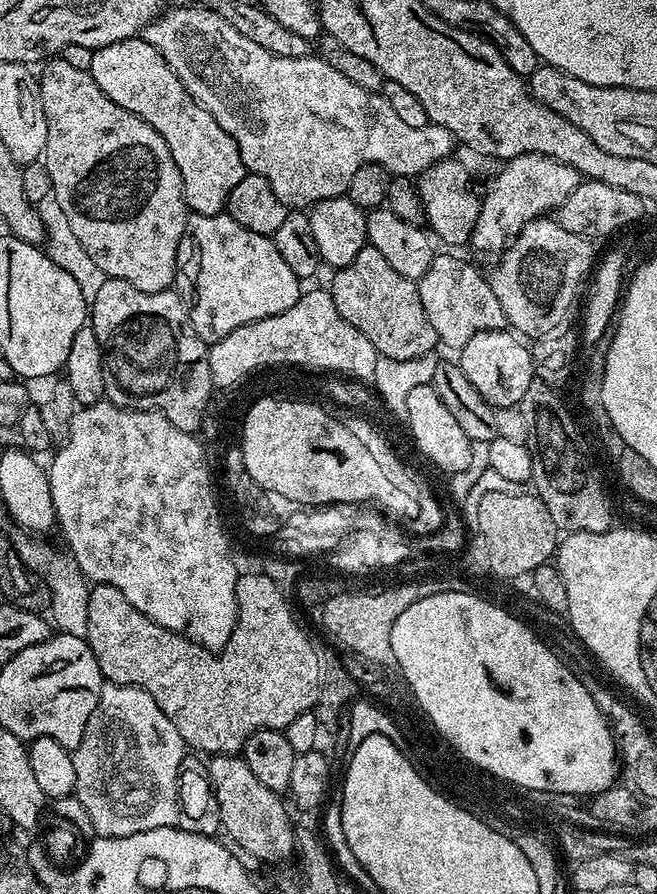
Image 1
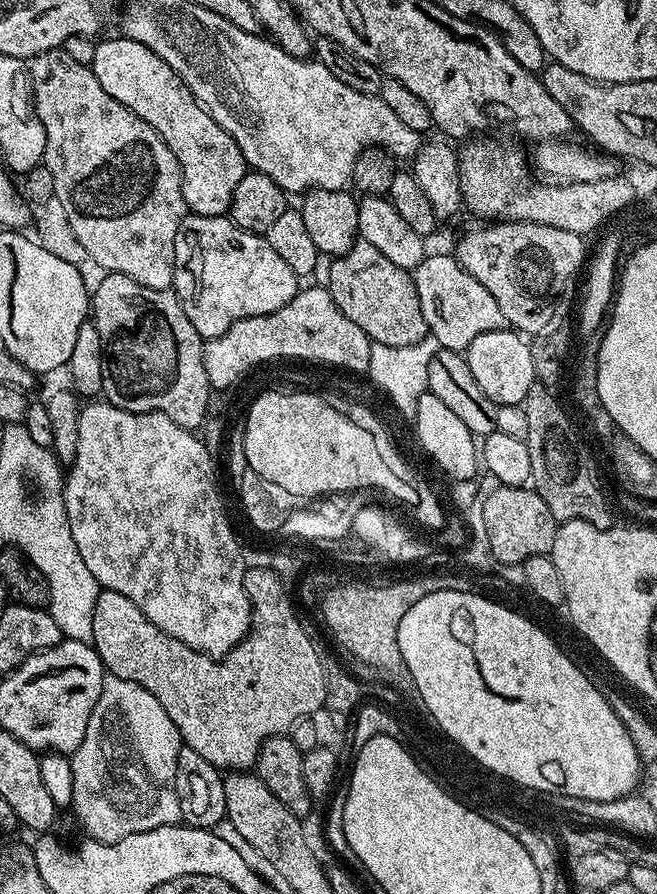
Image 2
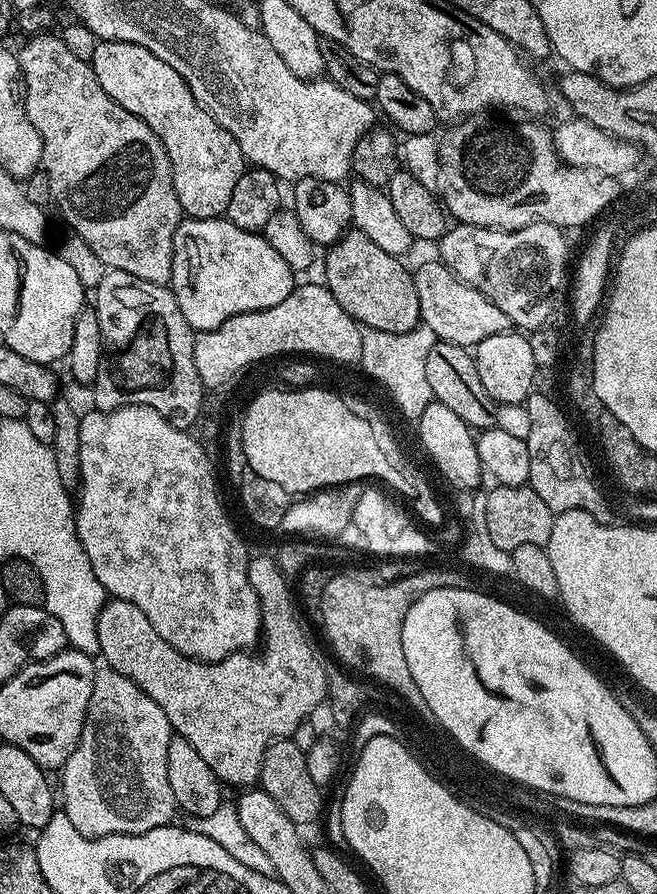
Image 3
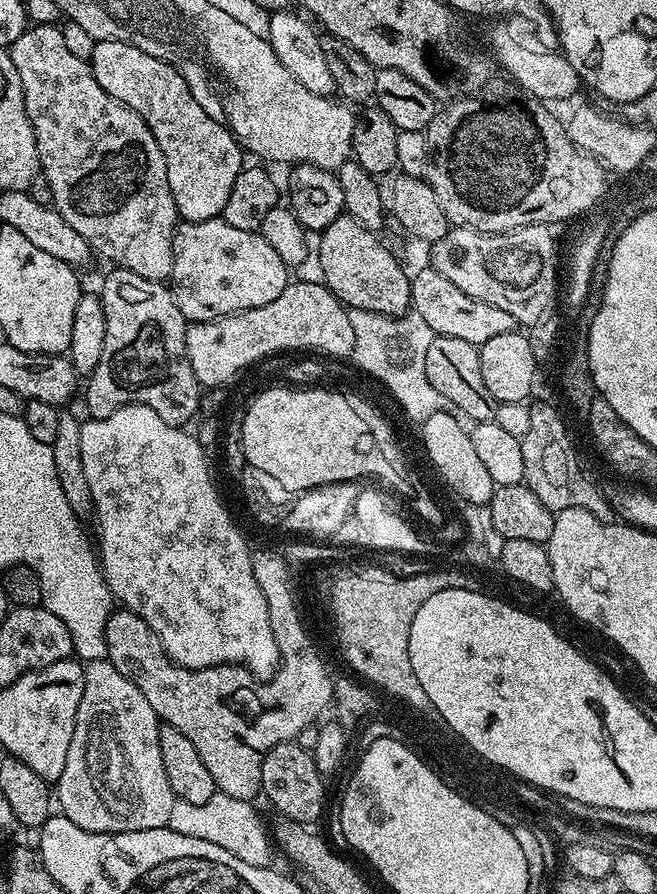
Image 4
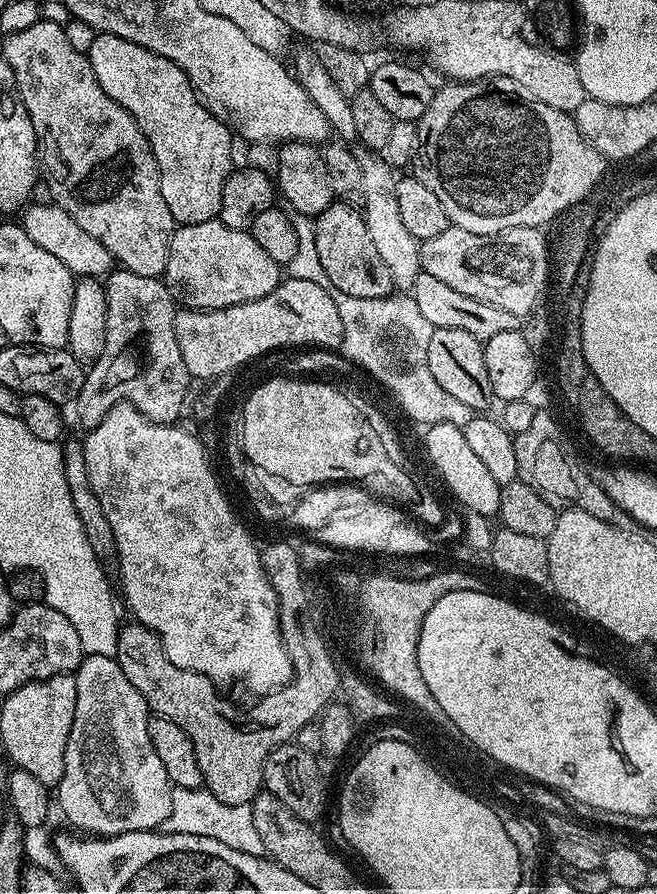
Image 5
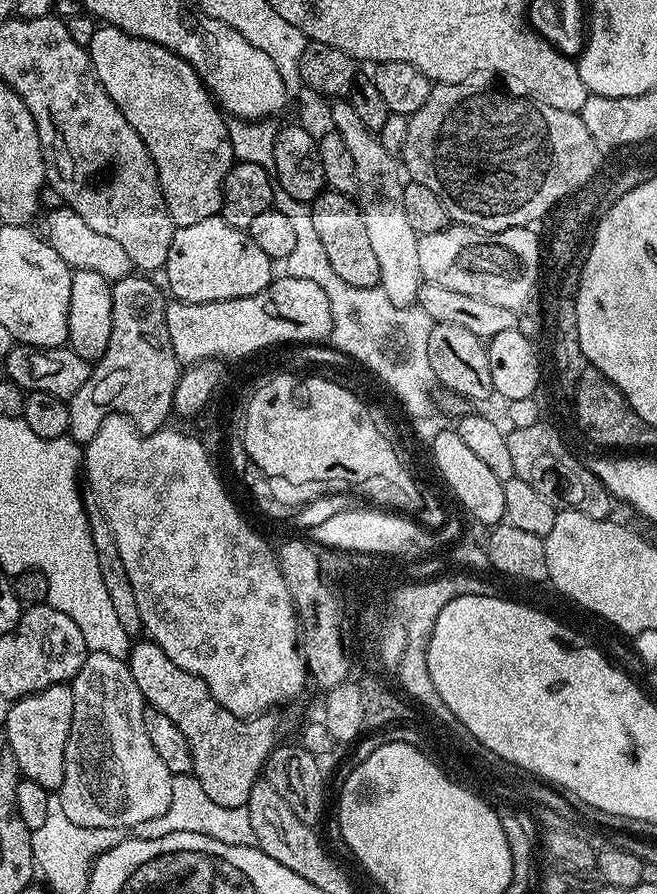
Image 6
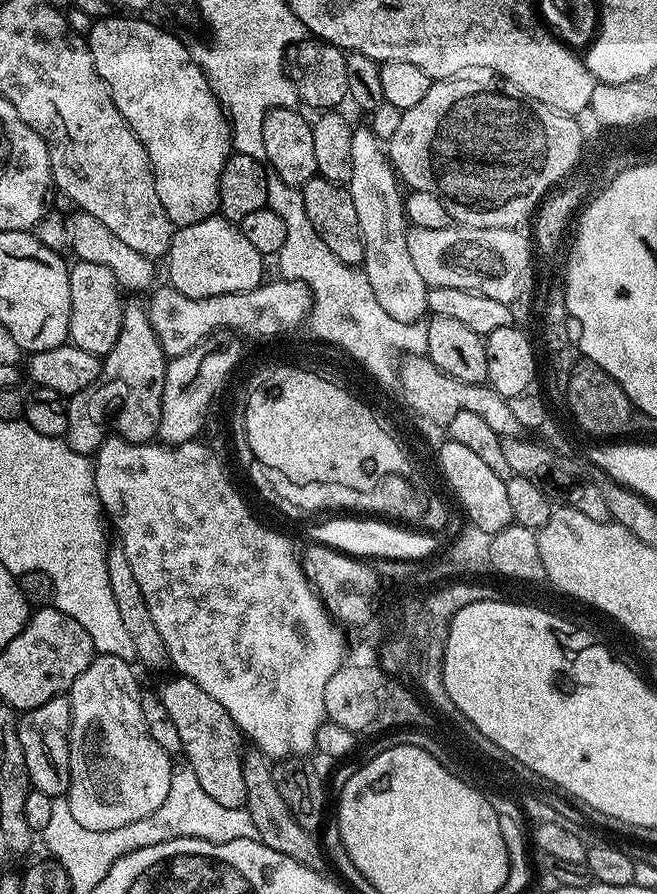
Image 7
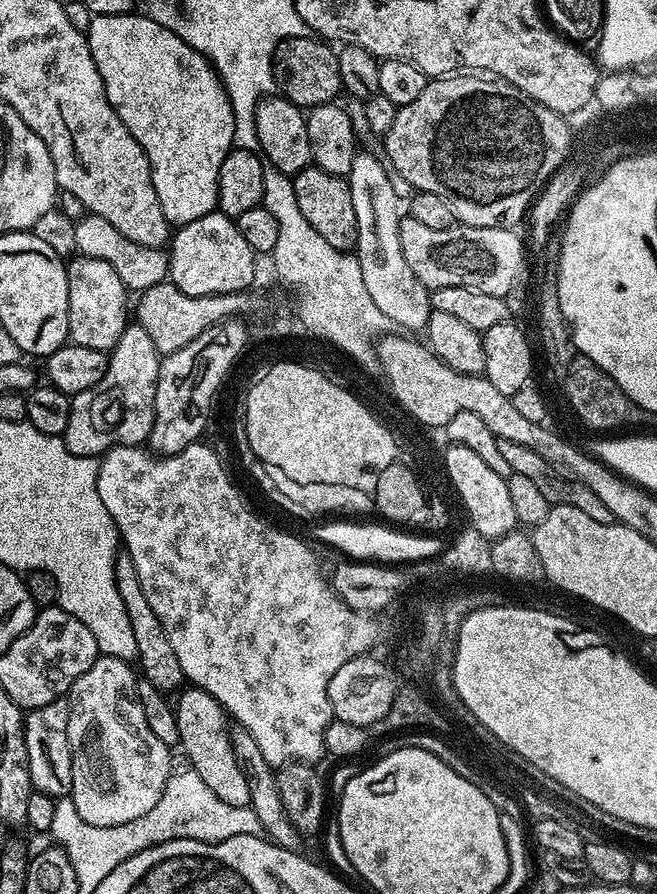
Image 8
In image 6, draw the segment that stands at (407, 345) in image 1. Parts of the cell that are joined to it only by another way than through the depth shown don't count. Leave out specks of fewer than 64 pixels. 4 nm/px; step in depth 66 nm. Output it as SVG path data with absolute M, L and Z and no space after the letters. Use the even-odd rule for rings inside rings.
M325 190L312 201L310 207L316 233L322 242L322 250L326 250L330 266L334 266L334 274L338 274L342 282L350 282L350 286L377 287L380 283L378 261L374 258L373 247L370 246L369 234L359 203L341 192Z

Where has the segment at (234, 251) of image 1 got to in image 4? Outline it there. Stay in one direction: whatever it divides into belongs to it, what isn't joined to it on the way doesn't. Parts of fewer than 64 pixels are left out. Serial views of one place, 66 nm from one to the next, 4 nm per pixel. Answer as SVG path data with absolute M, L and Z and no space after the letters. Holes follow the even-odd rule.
M222 218L193 224L181 223L176 229L176 235L172 237L172 253L172 296L176 299L178 310L182 310L185 321L188 322L217 320L266 306L266 302L274 302L274 298L278 298L278 294L282 294L282 290L286 290L290 282L290 269L282 262L282 258L278 258L270 242L260 236L259 231L238 230L238 226L230 226Z

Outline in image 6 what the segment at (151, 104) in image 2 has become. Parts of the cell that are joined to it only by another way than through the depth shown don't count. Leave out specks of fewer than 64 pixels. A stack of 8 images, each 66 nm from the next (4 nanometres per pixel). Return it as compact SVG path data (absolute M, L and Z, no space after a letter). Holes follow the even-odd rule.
M111 26L97 27L87 50L100 85L106 94L110 94L114 106L122 110L122 118L134 126L154 162L172 223L177 228L185 228L194 226L194 222L206 222L206 218L219 216L224 197L224 179L234 163L228 133L229 121L190 62L183 60L177 52L166 50L166 46L158 46Z

